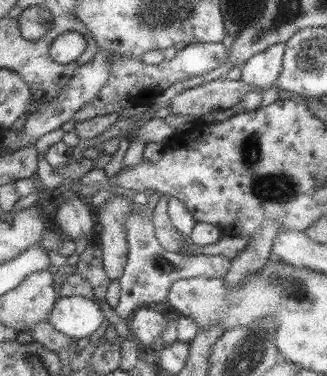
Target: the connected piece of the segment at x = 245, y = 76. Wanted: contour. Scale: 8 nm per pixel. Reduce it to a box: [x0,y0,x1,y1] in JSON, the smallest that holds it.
[238,44,285,90]

